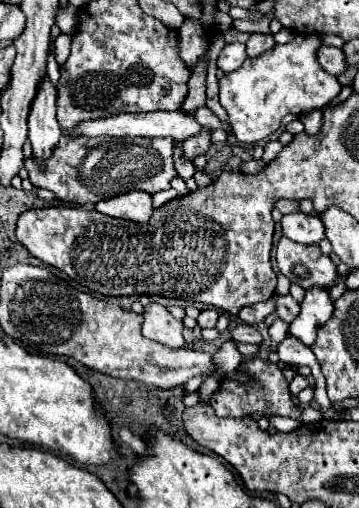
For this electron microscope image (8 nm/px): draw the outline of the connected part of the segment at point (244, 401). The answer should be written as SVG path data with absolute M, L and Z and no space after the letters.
M253 357L251 361L243 363L241 369L249 371L257 381L247 383L247 385L221 381L221 391L217 391L217 395L213 395L213 399L211 399L211 407L215 409L215 413L219 417L251 417L251 415L261 415L261 413L293 417L293 419L301 417L301 411L295 407L295 401L289 395L289 385L287 385L279 365L275 365L267 359L261 359L261 357Z

